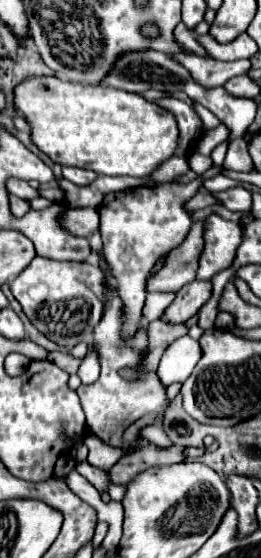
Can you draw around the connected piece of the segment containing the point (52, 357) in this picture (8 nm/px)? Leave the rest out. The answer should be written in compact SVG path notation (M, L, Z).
M59 351L50 352L48 354L48 360L59 366L59 368L69 375L72 375L72 373L76 374L82 362L81 359Z

